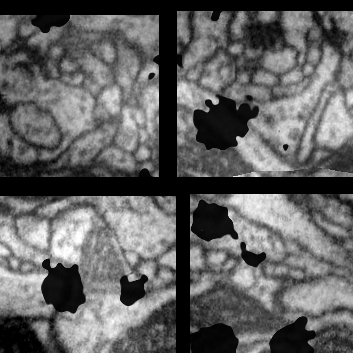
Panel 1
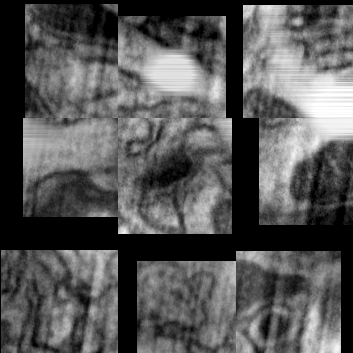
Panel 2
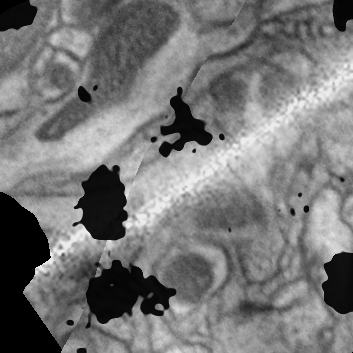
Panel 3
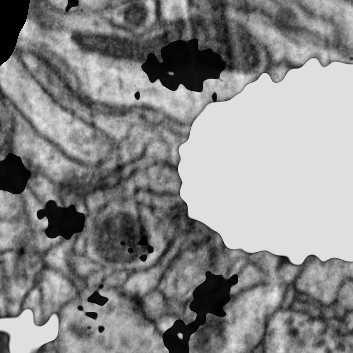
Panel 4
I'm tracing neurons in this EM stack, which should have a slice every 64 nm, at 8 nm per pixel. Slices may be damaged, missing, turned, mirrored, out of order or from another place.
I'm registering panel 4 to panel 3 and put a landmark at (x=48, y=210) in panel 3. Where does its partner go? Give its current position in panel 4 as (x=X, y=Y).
(x=24, y=88)

